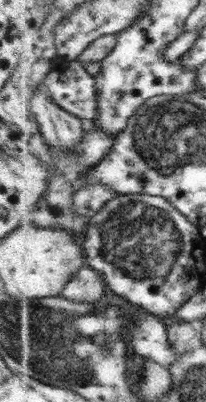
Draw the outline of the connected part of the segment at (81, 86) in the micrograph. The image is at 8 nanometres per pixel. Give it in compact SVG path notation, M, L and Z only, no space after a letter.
M50 54L47 57L47 70L45 85L49 88L53 101L64 110L71 112L85 121L91 122L99 117L99 92L97 82L90 75L79 59L70 61L62 59L59 55Z

